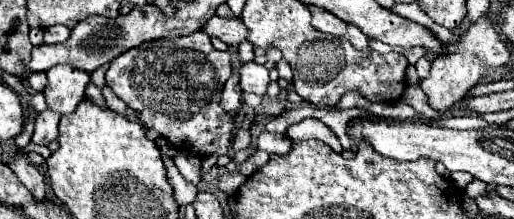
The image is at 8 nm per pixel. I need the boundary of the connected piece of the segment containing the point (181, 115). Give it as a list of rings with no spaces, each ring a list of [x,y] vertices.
[[[194,32],[190,36],[180,36],[180,38],[152,40],[150,44],[142,44],[130,52],[124,52],[122,56],[110,62],[110,68],[106,72],[106,84],[120,100],[126,102],[126,106],[134,108],[140,114],[140,118],[148,128],[168,138],[174,148],[188,148],[198,156],[210,156],[210,154],[222,156],[230,154],[230,138],[234,128],[230,122],[232,114],[226,114],[220,108],[220,94],[230,74],[232,74],[230,52],[216,50],[210,44],[206,32]]]

